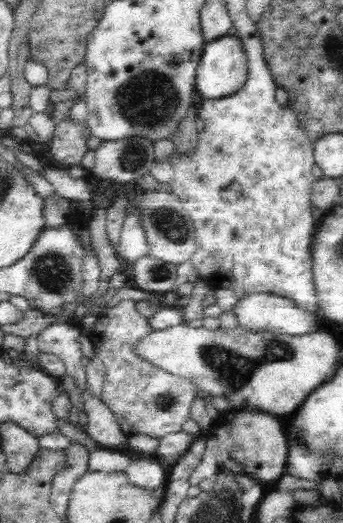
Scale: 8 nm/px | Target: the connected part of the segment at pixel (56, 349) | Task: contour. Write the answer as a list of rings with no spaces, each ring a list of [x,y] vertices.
[[[75,320],[53,321],[41,331],[36,339],[42,353],[59,356],[66,365],[66,373],[76,381],[80,392],[86,390],[86,372],[80,361],[83,352],[79,341],[81,329]]]

